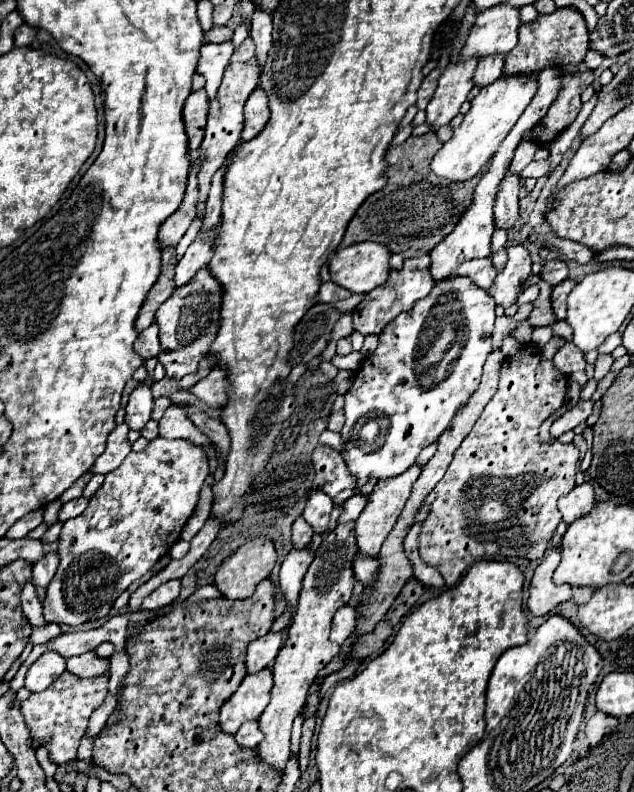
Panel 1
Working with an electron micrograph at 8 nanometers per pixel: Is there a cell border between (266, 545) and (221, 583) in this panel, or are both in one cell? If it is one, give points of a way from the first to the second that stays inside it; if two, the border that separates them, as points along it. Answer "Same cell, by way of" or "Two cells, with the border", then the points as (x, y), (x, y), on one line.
Same cell, by way of (266, 552), (249, 569)

